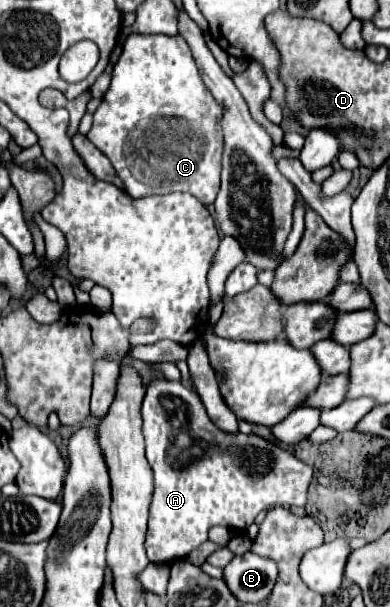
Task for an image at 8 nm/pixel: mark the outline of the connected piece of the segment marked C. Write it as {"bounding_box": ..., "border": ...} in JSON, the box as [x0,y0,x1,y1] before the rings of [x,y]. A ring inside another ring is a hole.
{"bounding_box":[88,34,224,206],"border":[[[130,34],[124,42],[122,48],[122,56],[118,58],[118,62],[114,64],[114,72],[112,72],[112,82],[110,88],[106,90],[102,104],[98,106],[98,110],[94,112],[94,124],[88,132],[88,140],[112,162],[112,166],[116,168],[118,176],[122,176],[126,192],[132,198],[144,198],[144,196],[152,196],[152,194],[168,194],[168,192],[190,192],[192,196],[196,196],[204,206],[212,204],[216,200],[218,188],[220,188],[220,170],[222,170],[222,148],[224,148],[224,136],[222,136],[222,126],[220,126],[220,118],[222,118],[222,108],[220,104],[214,100],[214,96],[210,94],[210,90],[204,86],[202,76],[196,68],[196,62],[190,54],[190,48],[186,44],[186,40],[182,36],[164,36],[164,34],[154,34],[154,36],[144,36],[144,34]]]}

